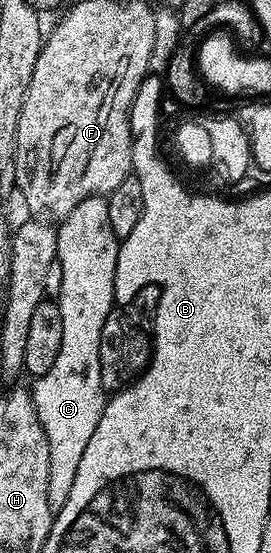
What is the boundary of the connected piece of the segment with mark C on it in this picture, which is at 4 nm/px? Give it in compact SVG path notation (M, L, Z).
M102 196L85 198L67 216L62 217L57 228L57 263L61 266L61 294L57 298L61 310L61 351L53 362L49 374L38 377L34 381L33 399L39 415L41 426L49 438L51 447L51 477L49 478L49 502L52 509L58 510L67 500L69 490L73 486L73 478L77 474L77 466L81 462L81 454L93 434L97 430L97 422L103 413L105 393L101 382L101 326L105 326L105 318L116 307L115 303L115 271L117 270L117 254L121 241L113 234L113 226L109 226L109 210L106 199Z

